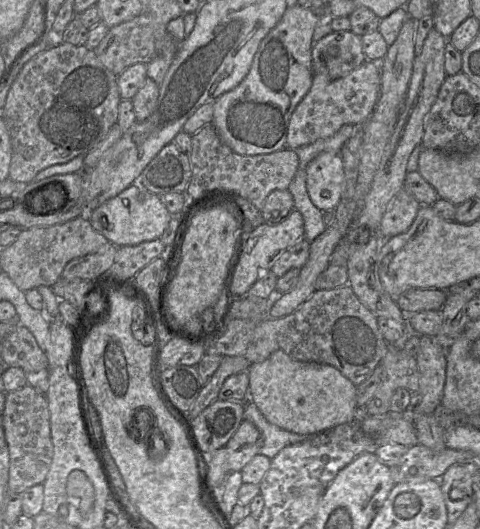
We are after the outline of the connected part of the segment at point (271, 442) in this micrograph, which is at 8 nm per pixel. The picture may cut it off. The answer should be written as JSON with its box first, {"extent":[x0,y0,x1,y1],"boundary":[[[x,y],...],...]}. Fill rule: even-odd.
{"extent":[244,402,312,459],"boundary":[[[254,402],[244,403],[244,419],[251,421],[260,431],[263,438],[260,454],[270,459],[284,447],[306,441],[312,436],[293,433],[270,423]]]}

